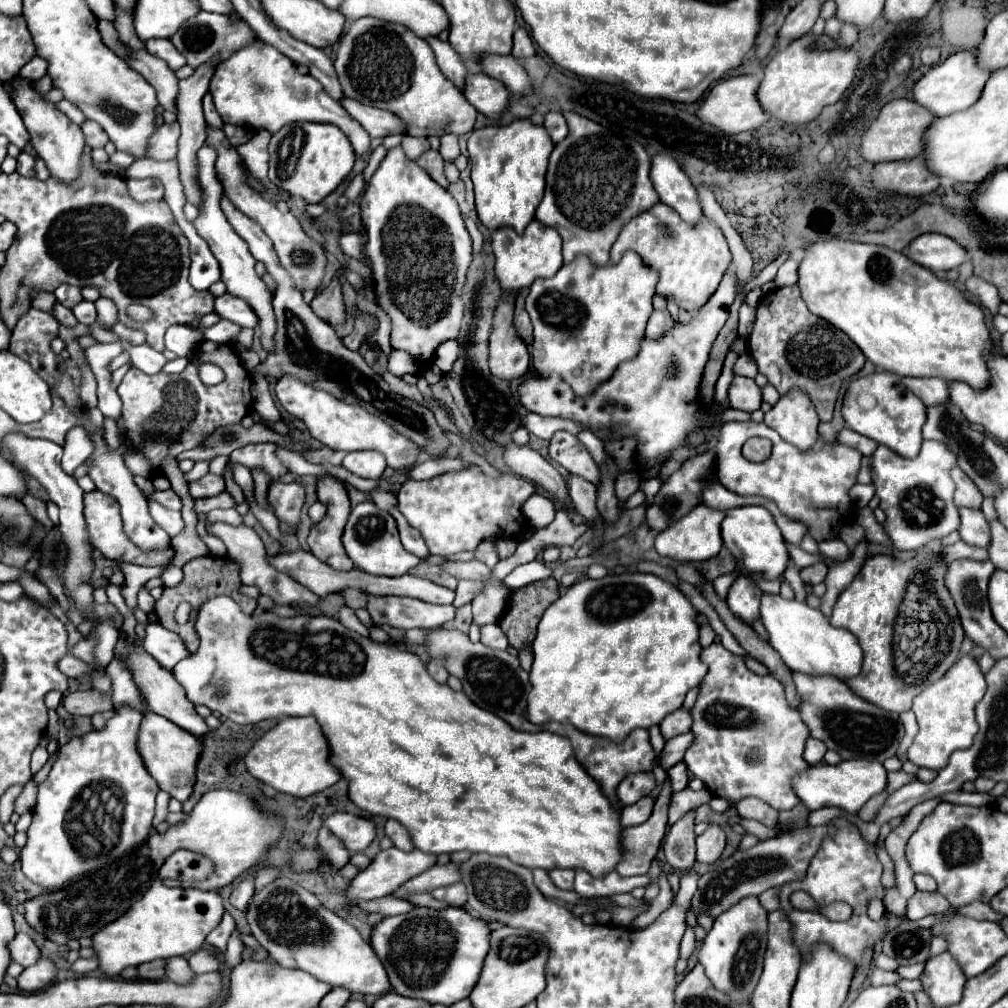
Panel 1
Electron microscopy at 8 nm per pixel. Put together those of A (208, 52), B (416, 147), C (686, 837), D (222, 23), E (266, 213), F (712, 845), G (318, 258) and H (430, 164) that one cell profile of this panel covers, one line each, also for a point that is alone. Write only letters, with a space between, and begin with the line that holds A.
A D
B
C
E G
F
H

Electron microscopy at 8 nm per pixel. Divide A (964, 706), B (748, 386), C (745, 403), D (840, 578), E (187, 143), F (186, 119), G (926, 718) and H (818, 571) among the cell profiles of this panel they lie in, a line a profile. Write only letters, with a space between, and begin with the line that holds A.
A G
B C
D
E F
H

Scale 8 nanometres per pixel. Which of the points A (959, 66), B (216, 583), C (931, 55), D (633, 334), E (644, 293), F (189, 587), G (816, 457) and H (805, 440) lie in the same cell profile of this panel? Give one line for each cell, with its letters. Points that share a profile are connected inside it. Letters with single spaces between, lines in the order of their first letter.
A
B F
C
D E
G
H

